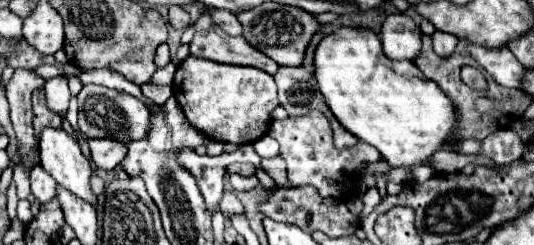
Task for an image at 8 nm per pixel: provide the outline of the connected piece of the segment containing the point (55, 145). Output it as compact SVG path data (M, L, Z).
M44 129L42 131L42 139L40 139L40 165L44 167L44 171L48 171L58 185L70 189L76 197L80 197L82 201L96 205L98 197L92 193L90 189L90 175L92 175L92 167L88 163L88 159L82 155L80 145L66 135L64 129Z

